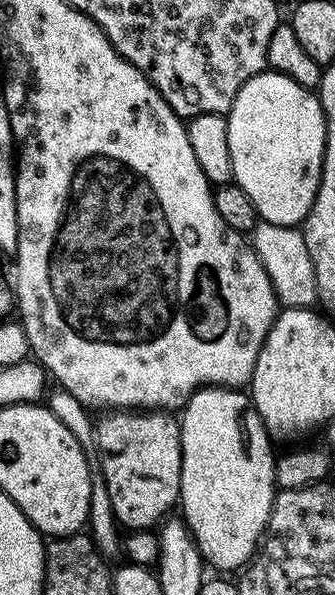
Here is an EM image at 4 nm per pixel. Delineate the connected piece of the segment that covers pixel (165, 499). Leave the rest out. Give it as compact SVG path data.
M117 409L102 415L95 423L97 448L114 517L129 531L156 528L179 503L181 424L161 409Z

